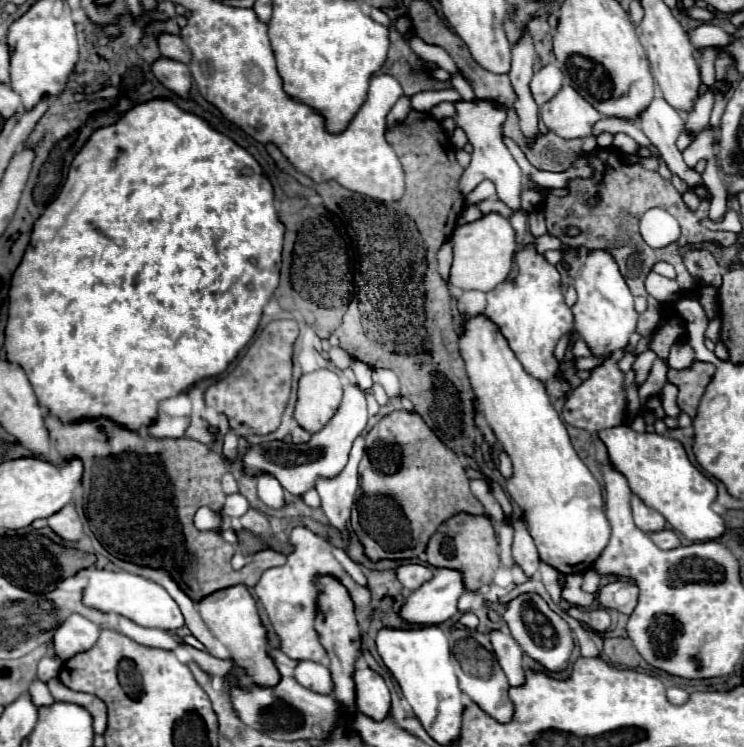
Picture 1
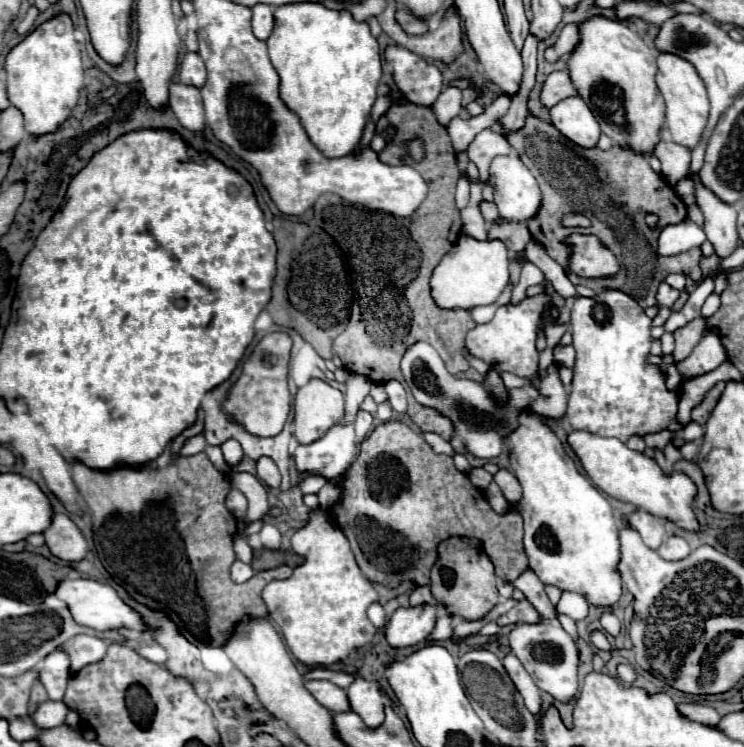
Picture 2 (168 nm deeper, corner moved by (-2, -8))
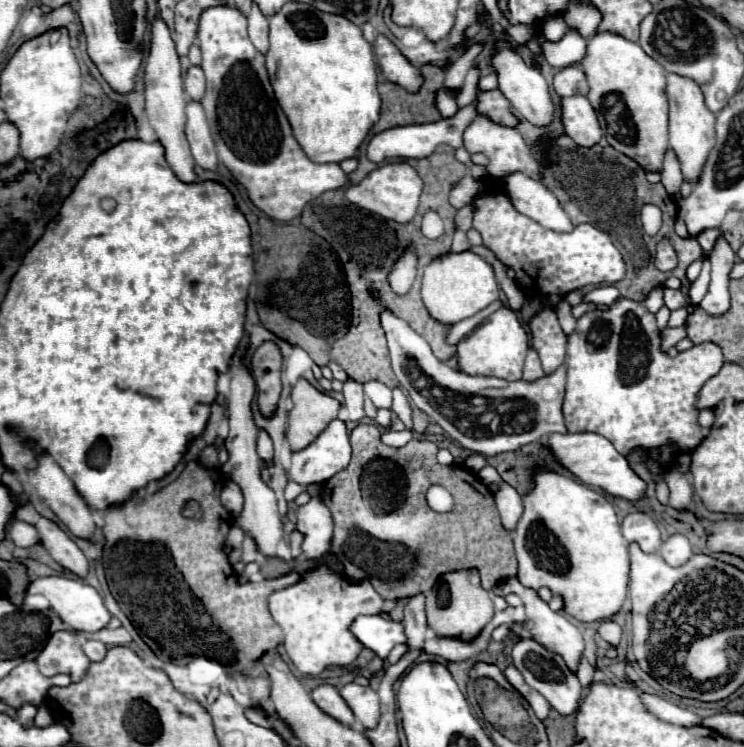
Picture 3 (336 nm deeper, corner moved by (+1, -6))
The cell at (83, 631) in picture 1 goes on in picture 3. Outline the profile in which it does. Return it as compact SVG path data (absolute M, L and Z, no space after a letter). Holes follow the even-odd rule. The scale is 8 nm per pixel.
M87 640L83 644L83 650L91 662L101 662L107 654L107 646L103 642L97 642L97 640Z

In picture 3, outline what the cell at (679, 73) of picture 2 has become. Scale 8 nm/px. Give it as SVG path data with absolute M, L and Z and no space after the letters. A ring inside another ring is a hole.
M669 74L667 96L669 96L669 146L681 164L681 174L685 182L695 184L715 144L715 114L705 106L701 88L689 78Z

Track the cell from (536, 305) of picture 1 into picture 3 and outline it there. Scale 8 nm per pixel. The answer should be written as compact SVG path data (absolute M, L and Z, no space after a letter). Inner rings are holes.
M499 308L487 316L471 334L467 334L457 344L457 364L459 372L469 376L495 376L503 380L519 380L523 372L523 362L527 356L529 336L511 308Z

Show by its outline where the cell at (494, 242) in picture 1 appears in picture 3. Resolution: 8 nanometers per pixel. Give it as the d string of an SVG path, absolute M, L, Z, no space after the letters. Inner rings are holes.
M473 252L445 254L435 258L423 274L421 298L429 314L441 324L455 324L469 316L475 316L495 300L499 300L499 286L493 276L493 268Z

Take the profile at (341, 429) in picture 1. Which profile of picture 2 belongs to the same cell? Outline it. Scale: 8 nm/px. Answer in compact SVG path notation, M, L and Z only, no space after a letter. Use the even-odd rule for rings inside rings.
M306 474L300 482L298 488L302 494L318 494L318 490L328 482L328 478L320 476L320 474Z

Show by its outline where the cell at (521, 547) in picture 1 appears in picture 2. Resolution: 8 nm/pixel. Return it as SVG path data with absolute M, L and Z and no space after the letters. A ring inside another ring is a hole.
M530 568L524 570L524 574L520 574L520 578L516 578L514 588L524 592L524 596L532 602L532 606L538 610L542 620L552 620L556 616L554 606L544 592L544 584L540 582L540 578L536 578L534 570L530 570Z

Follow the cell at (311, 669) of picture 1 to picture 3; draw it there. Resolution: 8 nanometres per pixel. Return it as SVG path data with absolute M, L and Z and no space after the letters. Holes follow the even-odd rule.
M323 684L311 692L311 698L331 718L335 718L337 722L341 722L345 726L353 726L355 716L351 712L351 708L345 704L345 700L339 696L337 688L333 688L331 684Z

